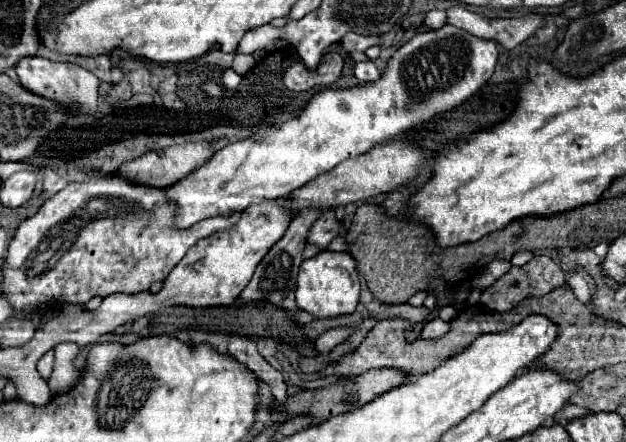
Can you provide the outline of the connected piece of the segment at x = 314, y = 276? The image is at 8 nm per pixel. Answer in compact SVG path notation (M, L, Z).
M321 250L313 258L307 258L299 268L295 300L299 308L311 312L315 318L331 318L353 312L359 302L359 276L353 256L349 252Z

